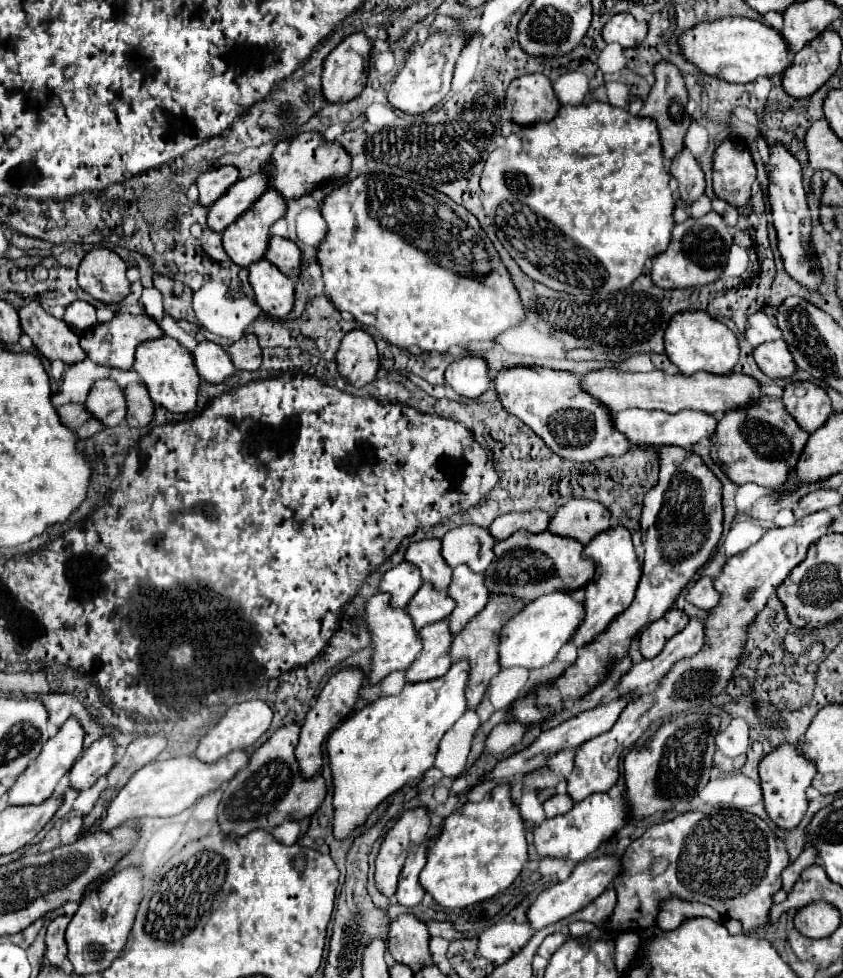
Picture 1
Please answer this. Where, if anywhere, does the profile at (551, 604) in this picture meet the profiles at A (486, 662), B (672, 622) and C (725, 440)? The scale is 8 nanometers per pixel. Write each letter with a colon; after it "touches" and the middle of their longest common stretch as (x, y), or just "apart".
A: touches (498, 636)
B: apart
C: apart

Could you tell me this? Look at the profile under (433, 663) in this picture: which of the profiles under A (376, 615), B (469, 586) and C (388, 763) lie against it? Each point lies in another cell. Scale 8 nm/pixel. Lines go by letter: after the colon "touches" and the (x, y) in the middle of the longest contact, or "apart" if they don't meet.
A: touches (419, 651)
B: touches (449, 628)
C: touches (432, 678)

